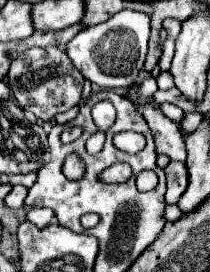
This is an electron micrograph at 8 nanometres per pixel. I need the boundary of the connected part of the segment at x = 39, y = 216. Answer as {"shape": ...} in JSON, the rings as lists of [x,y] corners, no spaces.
{"shape":[[[31,208],[28,212],[28,220],[38,228],[44,228],[53,221],[54,212],[48,208]]]}

